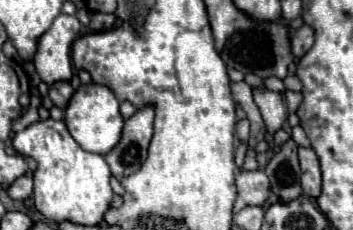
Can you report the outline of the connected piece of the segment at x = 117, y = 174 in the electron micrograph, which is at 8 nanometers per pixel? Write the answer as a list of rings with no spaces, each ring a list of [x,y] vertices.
[[[152,108],[138,110],[132,118],[126,120],[120,142],[108,154],[104,154],[104,160],[116,180],[130,176],[144,164],[146,150],[152,138],[152,120]]]

